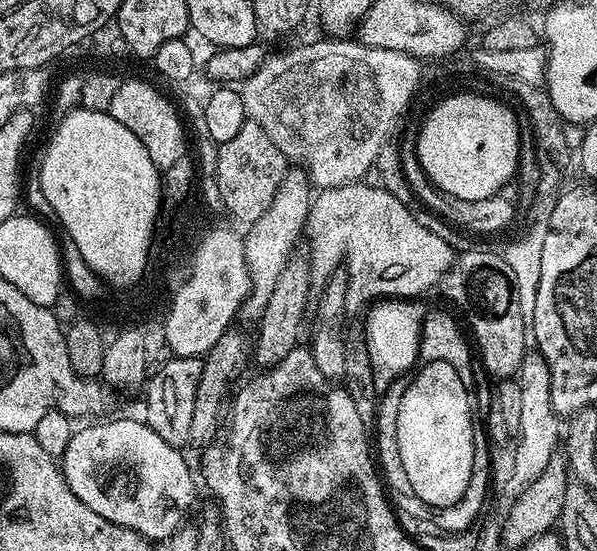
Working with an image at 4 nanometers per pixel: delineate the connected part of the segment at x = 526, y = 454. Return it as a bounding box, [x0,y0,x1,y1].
[504,352,560,496]

